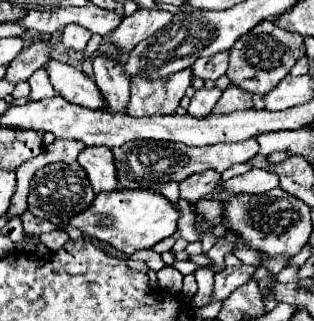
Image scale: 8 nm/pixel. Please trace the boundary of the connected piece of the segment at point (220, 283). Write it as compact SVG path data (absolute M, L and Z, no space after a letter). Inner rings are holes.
M242 265L238 267L226 267L224 271L218 271L214 275L214 289L212 289L212 301L224 301L236 287L244 285L252 279L254 267Z

